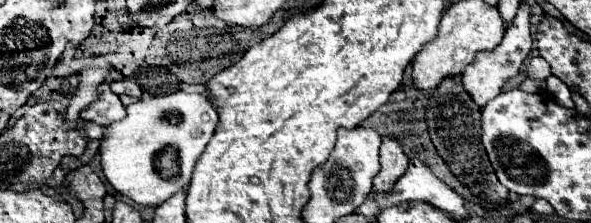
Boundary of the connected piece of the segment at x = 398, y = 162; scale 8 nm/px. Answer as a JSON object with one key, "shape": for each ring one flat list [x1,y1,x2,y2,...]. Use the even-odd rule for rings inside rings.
{"shape":[[382,136,380,146,380,172,374,176,374,190,390,190,404,174,410,158,404,154,402,144,394,136]]}

